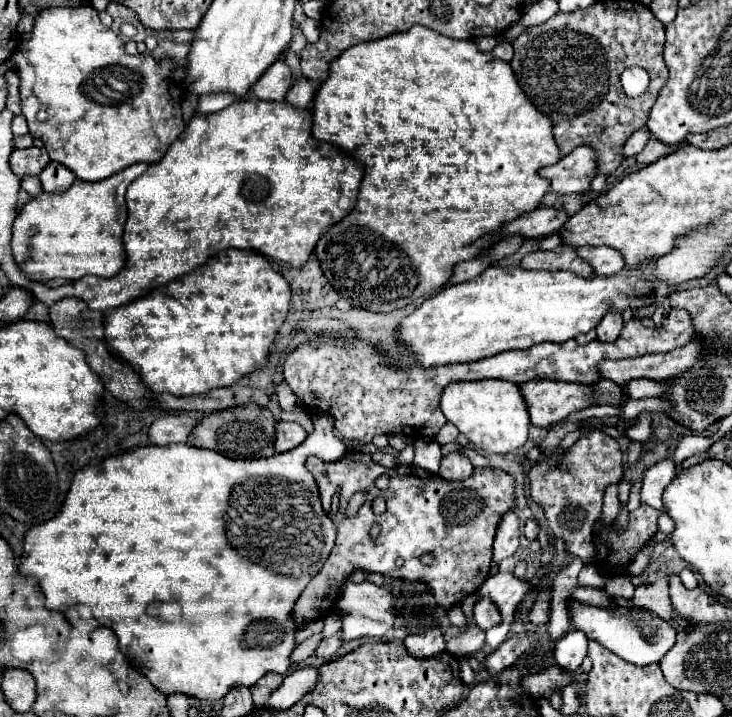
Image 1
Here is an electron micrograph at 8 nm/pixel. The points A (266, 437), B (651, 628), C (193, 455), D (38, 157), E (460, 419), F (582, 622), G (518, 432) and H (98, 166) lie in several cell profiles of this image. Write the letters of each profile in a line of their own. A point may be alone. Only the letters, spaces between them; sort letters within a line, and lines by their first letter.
A
B F
C
D
E G
H

